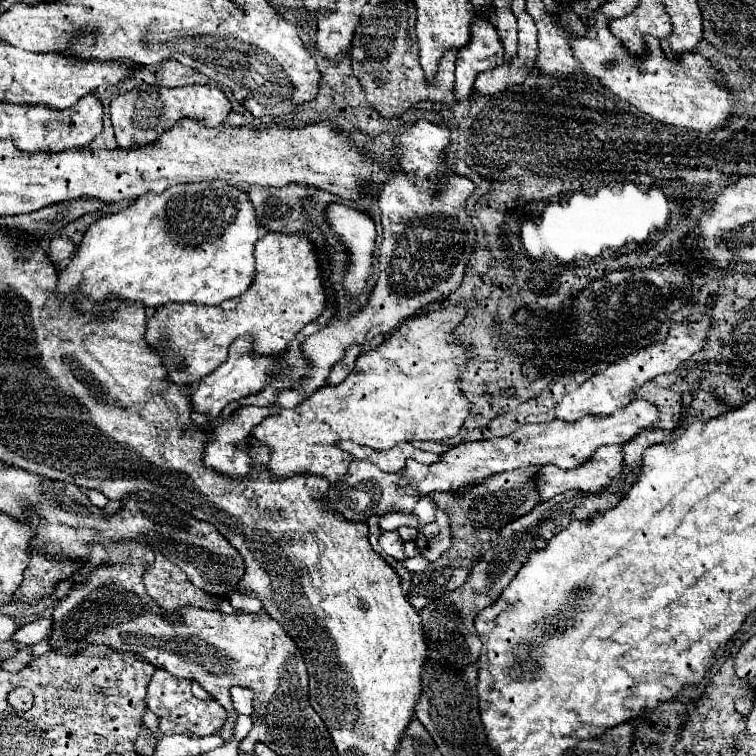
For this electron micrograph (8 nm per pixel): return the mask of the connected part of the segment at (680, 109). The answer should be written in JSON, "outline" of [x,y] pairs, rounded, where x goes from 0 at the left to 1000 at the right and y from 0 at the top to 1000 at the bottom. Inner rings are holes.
{"outline":[[[778,20],[767,25],[775,33],[775,46],[757,52],[754,62],[759,67],[759,78],[767,81],[770,94],[788,102],[812,126],[857,149],[862,157],[905,171],[950,173],[974,147],[976,136],[971,134],[971,126],[942,107],[950,94],[931,75],[907,67],[907,73],[897,73],[894,81],[886,81],[873,65],[873,54],[862,46],[852,46],[854,67],[849,73],[833,73],[833,67],[828,67],[804,41],[807,25],[802,25],[802,20]]]}

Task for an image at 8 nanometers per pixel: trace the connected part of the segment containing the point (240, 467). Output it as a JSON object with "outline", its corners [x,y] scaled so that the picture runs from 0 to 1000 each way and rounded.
{"outline":[[[320,538],[312,549],[291,560],[275,581],[270,614],[307,634],[323,634],[331,626],[331,604],[325,602],[323,583],[333,573],[333,565],[349,557],[357,541],[360,538]]]}

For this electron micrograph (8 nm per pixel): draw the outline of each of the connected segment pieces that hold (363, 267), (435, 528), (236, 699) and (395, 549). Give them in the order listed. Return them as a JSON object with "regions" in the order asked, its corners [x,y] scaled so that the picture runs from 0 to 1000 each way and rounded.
{"regions":[[[[434,271],[431,295],[463,332],[463,353],[455,366],[455,380],[466,390],[476,390],[484,369],[492,364],[492,329],[495,329],[495,292],[474,276],[455,271]]],[[[577,671],[577,689],[569,694],[553,697],[550,721],[556,726],[556,734],[566,742],[577,742],[595,721],[595,692],[593,681]]],[[[304,911],[307,933],[315,946],[331,946],[333,943],[333,914],[331,911]]],[[[508,702],[503,706],[500,717],[509,731],[521,737],[524,742],[534,742],[534,721],[532,713],[526,710],[526,702]]]]}

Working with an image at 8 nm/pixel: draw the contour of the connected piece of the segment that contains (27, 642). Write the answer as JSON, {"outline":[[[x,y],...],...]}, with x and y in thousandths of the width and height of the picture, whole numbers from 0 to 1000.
{"outline":[[[48,819],[42,824],[34,824],[29,827],[19,840],[19,853],[21,853],[21,861],[32,858],[32,856],[40,856],[40,853],[48,853],[53,851],[56,845],[63,845],[66,843],[66,819]]]}

